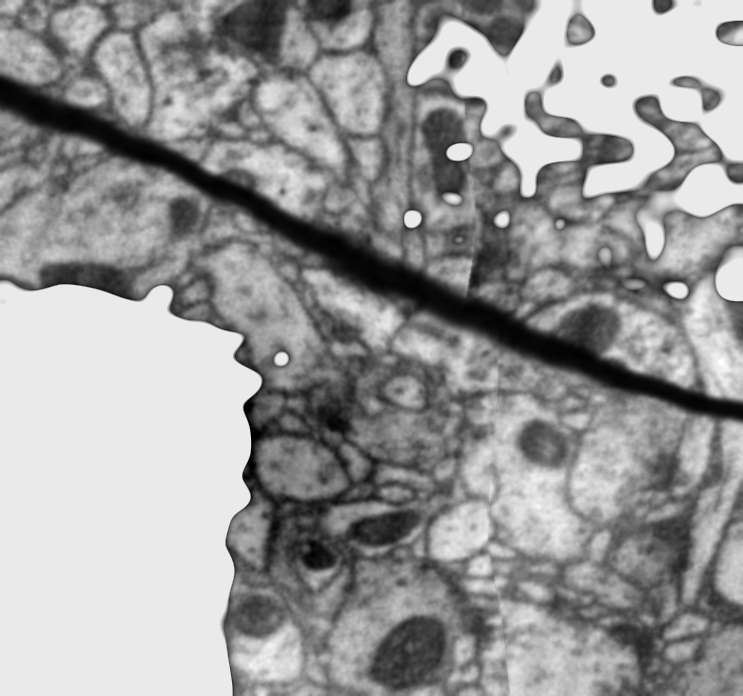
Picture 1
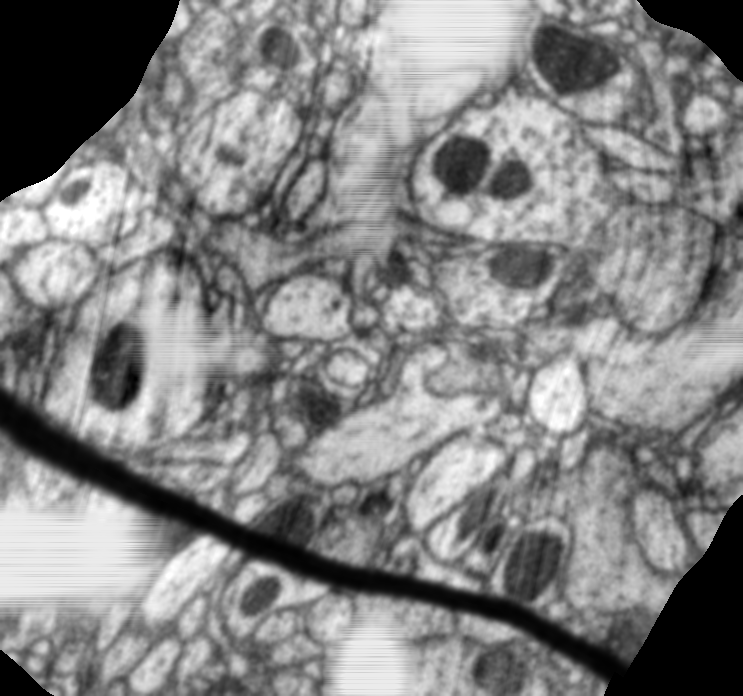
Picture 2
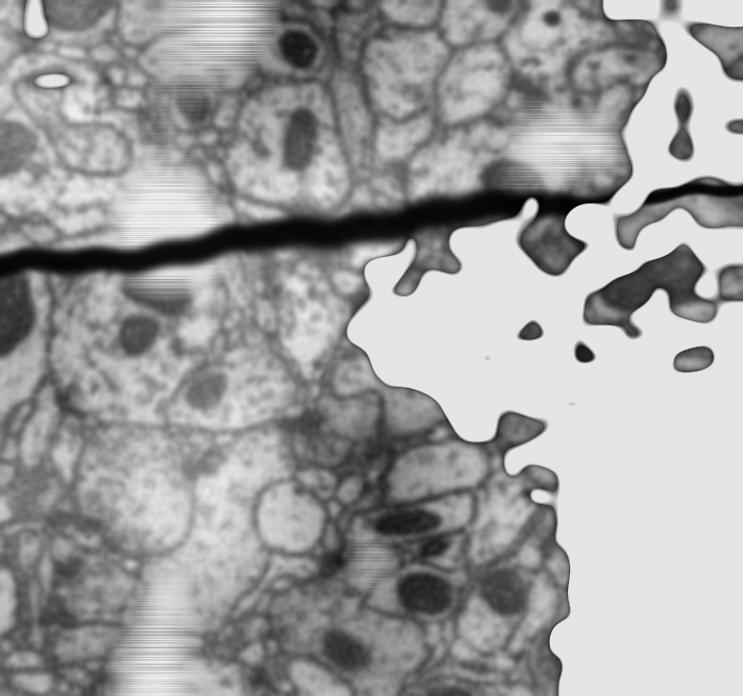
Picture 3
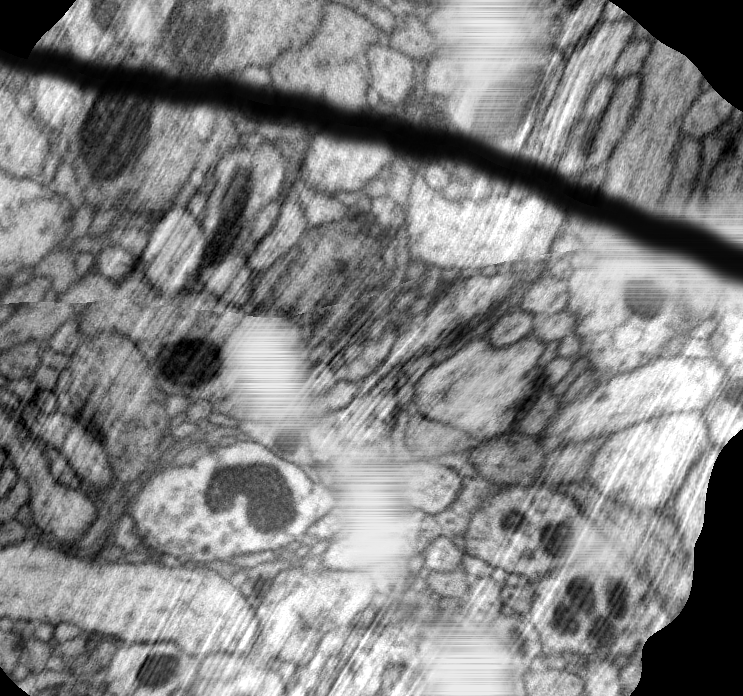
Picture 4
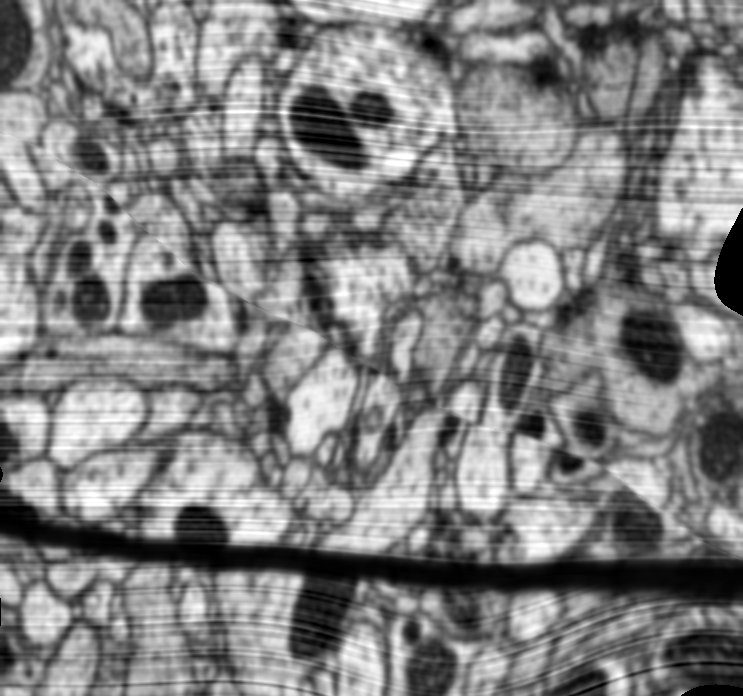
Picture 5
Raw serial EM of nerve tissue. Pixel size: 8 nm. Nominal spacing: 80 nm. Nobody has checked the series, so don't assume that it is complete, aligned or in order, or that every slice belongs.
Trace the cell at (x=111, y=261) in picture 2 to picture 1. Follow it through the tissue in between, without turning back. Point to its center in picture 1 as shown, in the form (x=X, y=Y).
(x=369, y=158)

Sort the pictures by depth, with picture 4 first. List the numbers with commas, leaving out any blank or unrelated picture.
4, 1, 5, 3, 2

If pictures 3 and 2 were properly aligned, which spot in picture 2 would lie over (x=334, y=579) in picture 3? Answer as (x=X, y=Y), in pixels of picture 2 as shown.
(x=568, y=479)

